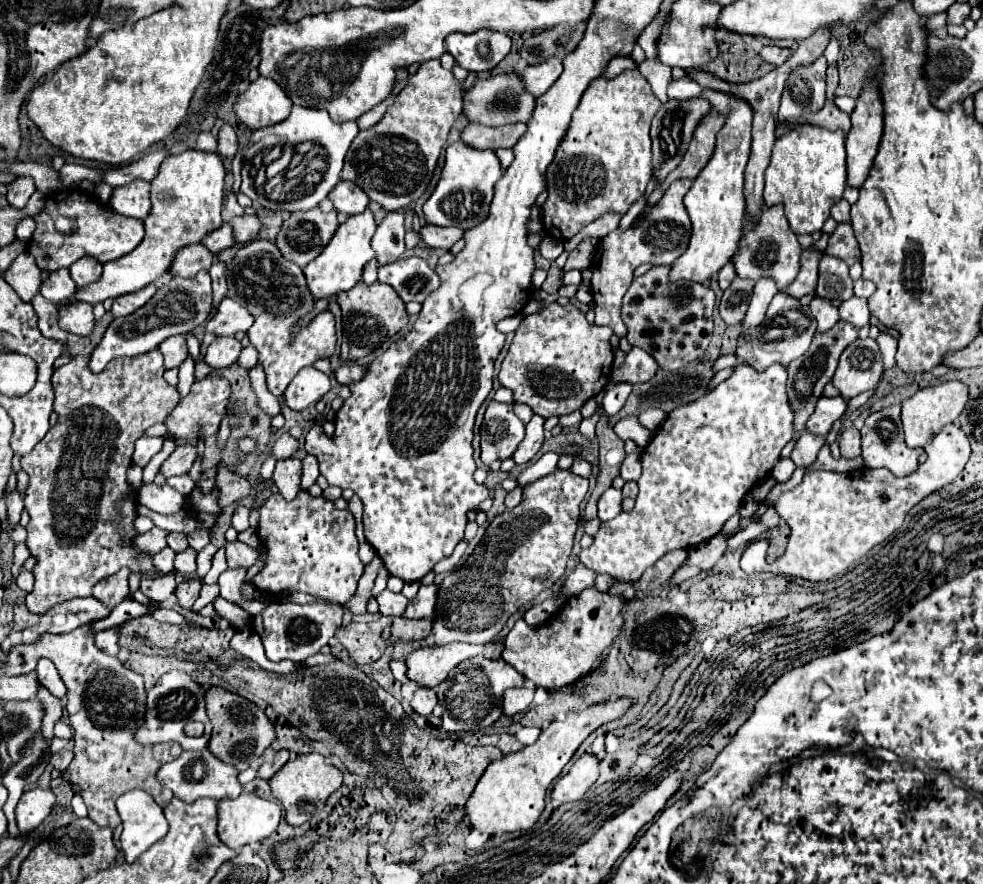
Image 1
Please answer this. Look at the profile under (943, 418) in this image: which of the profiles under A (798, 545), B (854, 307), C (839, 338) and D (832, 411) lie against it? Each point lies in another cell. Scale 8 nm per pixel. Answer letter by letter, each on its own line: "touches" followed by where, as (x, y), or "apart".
A: touches (939, 431)
B: apart
C: apart
D: apart

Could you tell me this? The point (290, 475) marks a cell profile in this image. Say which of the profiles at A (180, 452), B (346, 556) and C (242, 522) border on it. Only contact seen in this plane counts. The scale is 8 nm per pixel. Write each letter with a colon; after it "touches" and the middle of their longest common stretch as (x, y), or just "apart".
A: apart
B: touches (287, 499)
C: apart

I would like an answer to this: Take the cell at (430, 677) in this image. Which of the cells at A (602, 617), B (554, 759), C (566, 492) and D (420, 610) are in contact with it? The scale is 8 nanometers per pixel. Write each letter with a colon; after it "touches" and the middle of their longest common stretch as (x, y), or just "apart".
A: touches (504, 648)
B: apart
C: touches (465, 641)
D: apart

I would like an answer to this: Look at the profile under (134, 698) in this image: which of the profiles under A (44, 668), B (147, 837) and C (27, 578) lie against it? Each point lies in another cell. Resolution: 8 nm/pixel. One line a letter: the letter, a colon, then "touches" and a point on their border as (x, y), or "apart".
A: touches (56, 669)
B: touches (133, 789)
C: apart

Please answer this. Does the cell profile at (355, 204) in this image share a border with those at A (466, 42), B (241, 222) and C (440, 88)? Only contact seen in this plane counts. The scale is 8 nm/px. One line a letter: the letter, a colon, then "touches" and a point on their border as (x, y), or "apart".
A: apart
B: apart
C: touches (358, 187)

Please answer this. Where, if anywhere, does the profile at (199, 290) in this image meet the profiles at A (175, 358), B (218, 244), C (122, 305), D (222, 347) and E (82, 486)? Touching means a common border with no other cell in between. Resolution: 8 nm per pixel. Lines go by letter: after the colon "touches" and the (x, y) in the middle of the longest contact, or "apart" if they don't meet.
A: touches (169, 337)
B: apart
C: touches (138, 308)
D: apart
E: touches (114, 358)

